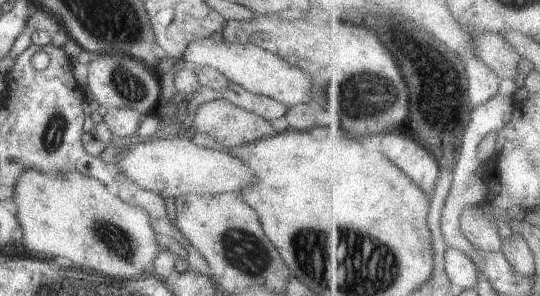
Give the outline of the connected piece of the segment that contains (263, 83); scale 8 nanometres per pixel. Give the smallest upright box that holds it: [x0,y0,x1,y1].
[182,37,313,104]

